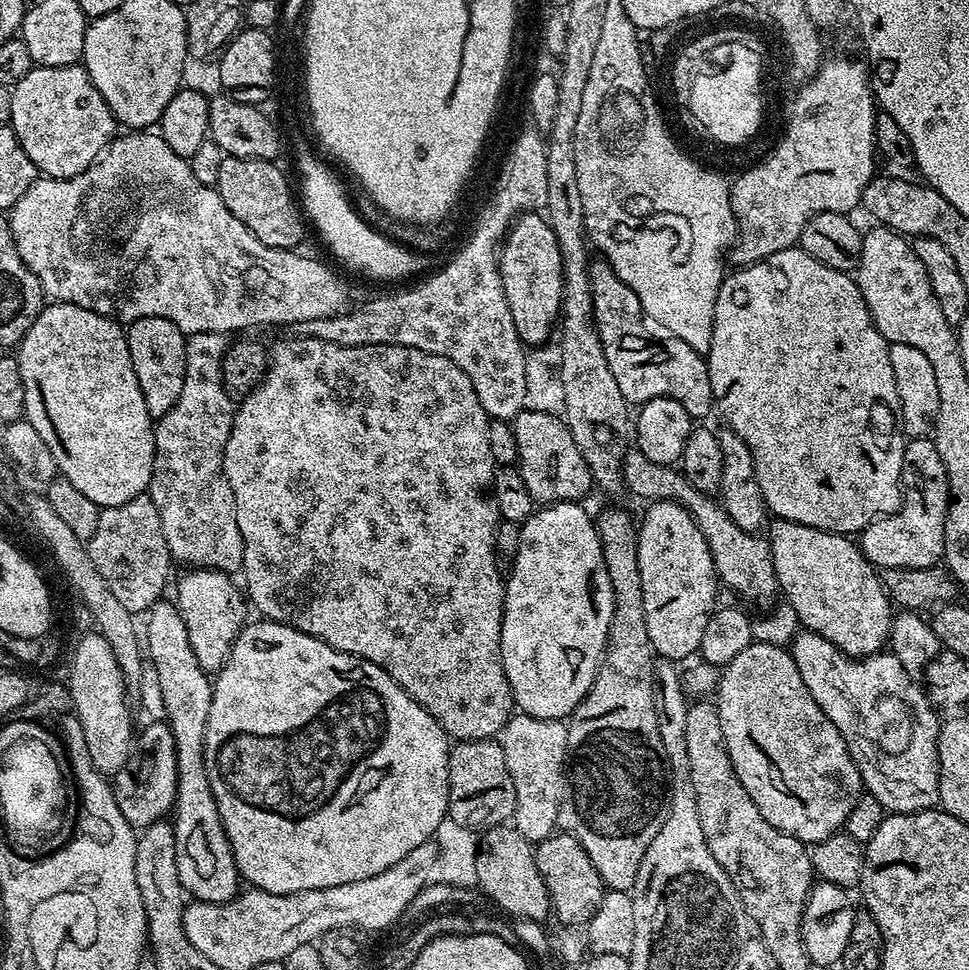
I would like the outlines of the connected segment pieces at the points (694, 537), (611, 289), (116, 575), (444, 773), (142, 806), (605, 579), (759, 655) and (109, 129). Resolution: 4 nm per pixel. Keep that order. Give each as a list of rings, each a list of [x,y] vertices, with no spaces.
[[[657,500],[645,508],[648,509],[644,512],[644,521],[639,521],[636,541],[638,574],[642,574],[642,606],[646,606],[646,631],[650,634],[652,651],[657,657],[681,662],[687,656],[695,657],[699,653],[706,622],[717,607],[716,567],[702,530],[698,530],[694,518],[683,506],[672,500]]]
[[[596,259],[588,265],[596,329],[606,362],[610,362],[610,374],[614,374],[614,379],[618,381],[618,390],[622,390],[624,399],[629,405],[639,406],[654,398],[674,398],[674,402],[682,405],[686,414],[693,418],[713,411],[707,359],[667,330],[644,328],[646,317],[642,302],[638,302],[638,294],[634,294],[626,282],[614,275],[607,260]]]
[[[147,493],[122,506],[101,509],[98,530],[87,546],[98,574],[105,579],[114,598],[132,615],[145,613],[163,597],[174,561],[166,546],[158,508]]]
[[[256,618],[256,621],[245,623],[236,635],[236,640],[232,643],[232,653],[228,656],[228,661],[224,663],[223,668],[215,673],[214,683],[212,685],[212,701],[210,702],[210,718],[206,721],[206,742],[204,743],[204,765],[206,774],[210,778],[210,790],[214,790],[214,802],[218,802],[218,814],[222,818],[222,826],[226,830],[226,838],[232,847],[234,862],[240,872],[241,877],[251,887],[261,888],[264,892],[270,894],[298,894],[302,890],[318,890],[326,886],[342,886],[350,882],[362,882],[362,878],[374,878],[382,874],[382,870],[390,870],[394,862],[402,862],[406,854],[410,854],[415,847],[422,846],[422,842],[433,839],[440,828],[440,823],[445,823],[448,815],[448,754],[450,751],[450,740],[443,730],[440,729],[440,723],[431,716],[414,698],[410,698],[406,693],[397,686],[378,666],[366,662],[357,656],[351,656],[345,652],[334,650],[326,642],[314,638],[310,634],[300,632],[297,628],[291,628],[288,624],[279,624],[277,620],[266,620]]]
[[[159,723],[148,724],[141,732],[139,729],[132,756],[111,781],[112,793],[118,802],[118,810],[122,810],[122,818],[126,818],[126,822],[137,830],[149,828],[154,822],[165,819],[176,803],[178,766],[174,734],[167,723]]]
[[[562,502],[561,504],[540,506],[533,511],[529,520],[525,520],[520,525],[518,554],[512,563],[511,572],[507,573],[504,586],[504,617],[502,618],[500,649],[515,707],[526,716],[550,718],[551,720],[564,720],[571,716],[574,709],[582,702],[584,695],[590,690],[596,677],[596,671],[600,668],[600,658],[604,655],[604,647],[608,645],[610,618],[614,614],[614,590],[610,586],[610,574],[606,574],[606,562],[602,558],[602,542],[598,538],[596,521],[591,515],[588,517],[584,506],[580,502]]]
[[[757,642],[746,646],[742,654],[736,655],[730,663],[723,665],[714,689],[714,703],[718,710],[718,718],[722,722],[724,737],[736,740],[736,726],[748,728],[748,734],[754,746],[766,760],[768,772],[778,768],[774,758],[784,758],[784,756],[790,756],[790,766],[800,768],[798,770],[798,792],[802,792],[802,796],[806,798],[806,810],[800,812],[800,816],[774,818],[779,832],[798,838],[805,846],[811,846],[843,829],[846,818],[850,818],[850,810],[854,810],[854,802],[858,802],[862,794],[860,771],[852,761],[852,755],[842,734],[834,726],[834,722],[826,718],[822,706],[814,702],[806,682],[802,682],[802,674],[798,674],[798,666],[787,647]]]
[[[80,64],[53,68],[33,66],[26,78],[14,85],[11,94],[10,127],[18,142],[22,142],[22,150],[30,154],[37,173],[45,177],[65,180],[82,174],[117,139],[116,116]]]

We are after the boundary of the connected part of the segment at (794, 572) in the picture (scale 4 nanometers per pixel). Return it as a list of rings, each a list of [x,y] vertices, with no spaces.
[[[779,518],[767,525],[766,539],[770,546],[779,591],[787,604],[794,608],[799,623],[807,631],[826,638],[828,642],[838,646],[838,650],[857,658],[875,656],[888,644],[894,608],[884,591],[881,573],[860,553],[860,545],[855,539],[839,532],[827,532]]]

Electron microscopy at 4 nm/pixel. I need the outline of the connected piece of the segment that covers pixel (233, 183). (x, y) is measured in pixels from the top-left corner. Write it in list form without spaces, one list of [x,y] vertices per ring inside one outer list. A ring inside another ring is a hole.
[[[225,156],[214,187],[222,202],[226,202],[226,210],[230,210],[230,214],[234,214],[234,218],[238,218],[238,222],[242,222],[242,226],[246,226],[246,230],[258,238],[258,242],[271,248],[292,250],[304,236],[306,220],[294,195],[293,185],[288,185],[278,165],[271,160]]]

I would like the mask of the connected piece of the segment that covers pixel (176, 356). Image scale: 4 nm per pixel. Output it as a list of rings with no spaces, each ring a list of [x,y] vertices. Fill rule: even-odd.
[[[138,318],[126,328],[130,346],[130,362],[134,362],[134,374],[138,374],[138,386],[142,386],[142,398],[146,398],[146,410],[159,418],[165,416],[178,402],[184,381],[184,345],[186,333],[178,330],[174,322],[166,318]]]

